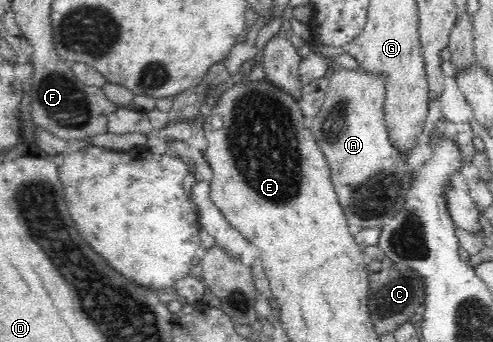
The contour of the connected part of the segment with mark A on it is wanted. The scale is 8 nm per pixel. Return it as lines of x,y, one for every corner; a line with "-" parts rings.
340,69
329,74
329,85
325,94
325,101
310,127
318,148
322,150
325,160
331,169
333,182
339,203
349,222
352,236
363,228
382,227
396,212
404,206
406,192
412,185
412,170
407,165
407,158
398,153
384,122
385,86
384,77
370,74
362,69

